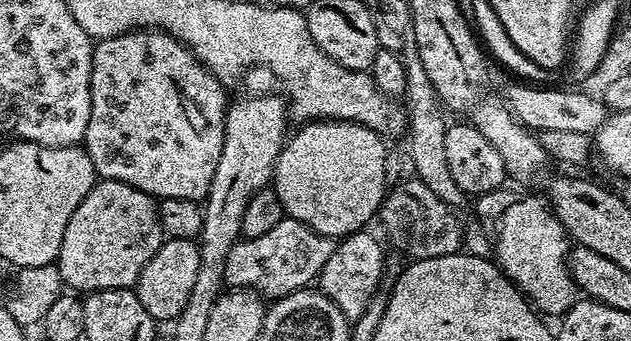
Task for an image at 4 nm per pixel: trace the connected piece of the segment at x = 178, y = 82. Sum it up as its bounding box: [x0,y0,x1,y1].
[82,29,230,202]

